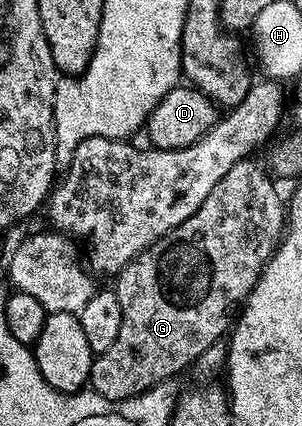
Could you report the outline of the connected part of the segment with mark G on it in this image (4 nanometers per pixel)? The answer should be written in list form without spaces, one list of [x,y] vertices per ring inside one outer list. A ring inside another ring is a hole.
[[[245,159],[241,163],[237,163],[237,167],[232,167],[229,170],[229,175],[225,175],[225,179],[221,179],[221,183],[217,183],[217,187],[213,187],[213,191],[209,191],[205,203],[201,203],[201,207],[196,213],[189,215],[189,219],[185,219],[185,223],[173,227],[173,231],[169,231],[161,239],[157,239],[145,251],[141,251],[117,274],[114,278],[113,288],[117,300],[121,302],[121,332],[118,333],[117,340],[113,342],[113,347],[109,347],[109,351],[98,354],[92,360],[90,388],[94,389],[96,393],[105,395],[105,399],[113,399],[114,401],[140,397],[146,389],[152,389],[153,386],[160,385],[162,381],[178,378],[178,373],[186,365],[194,366],[201,354],[209,347],[213,347],[213,343],[220,340],[232,328],[243,302],[253,291],[257,279],[262,275],[263,268],[267,265],[267,260],[275,253],[275,247],[285,232],[285,201],[284,198],[283,201],[279,198],[274,184],[276,185],[276,182],[269,176],[266,168],[260,162],[258,165],[255,159]]]

